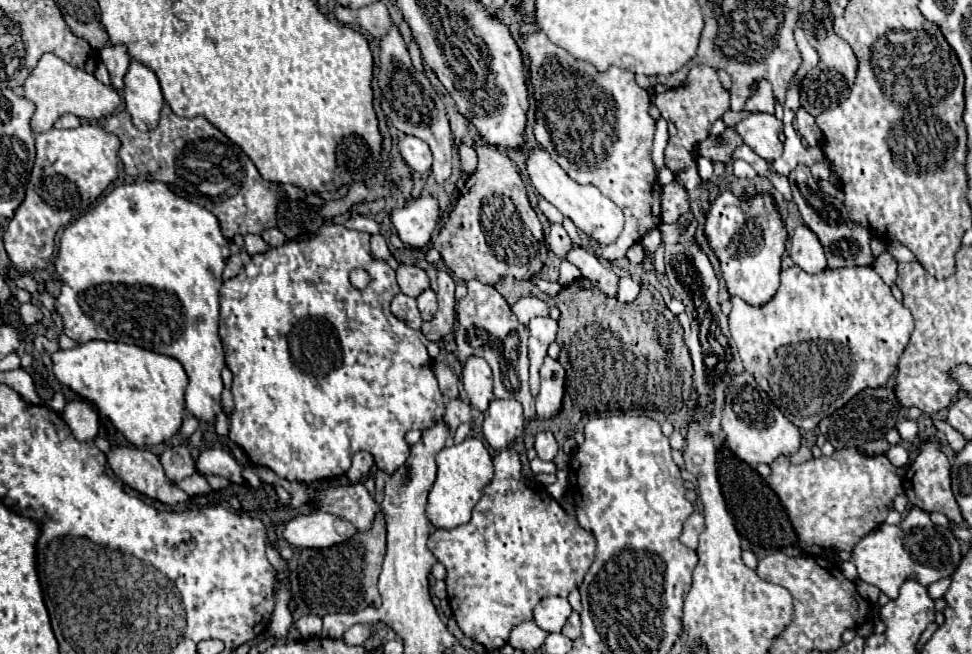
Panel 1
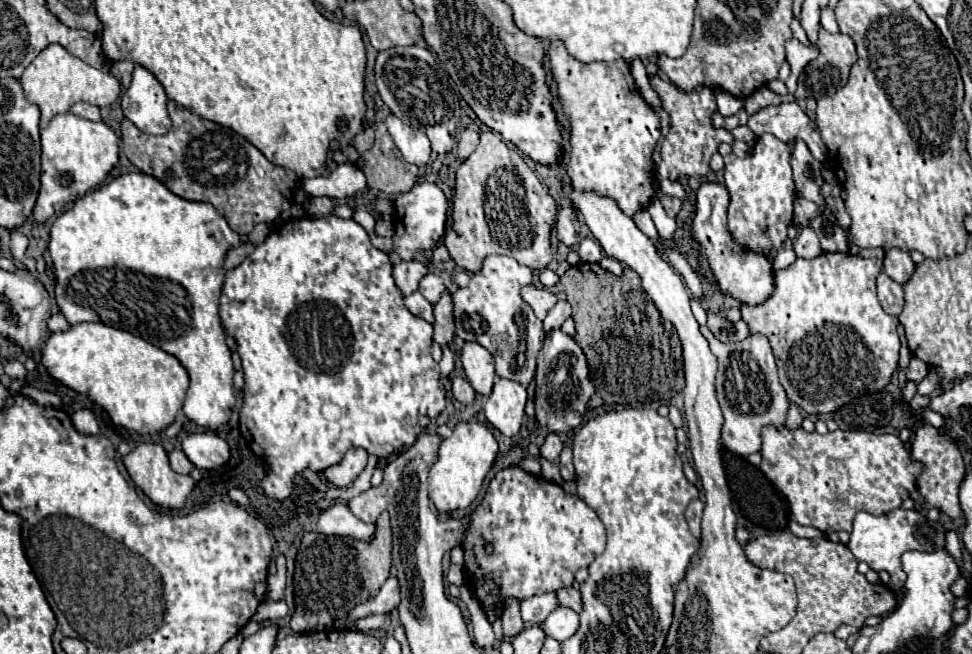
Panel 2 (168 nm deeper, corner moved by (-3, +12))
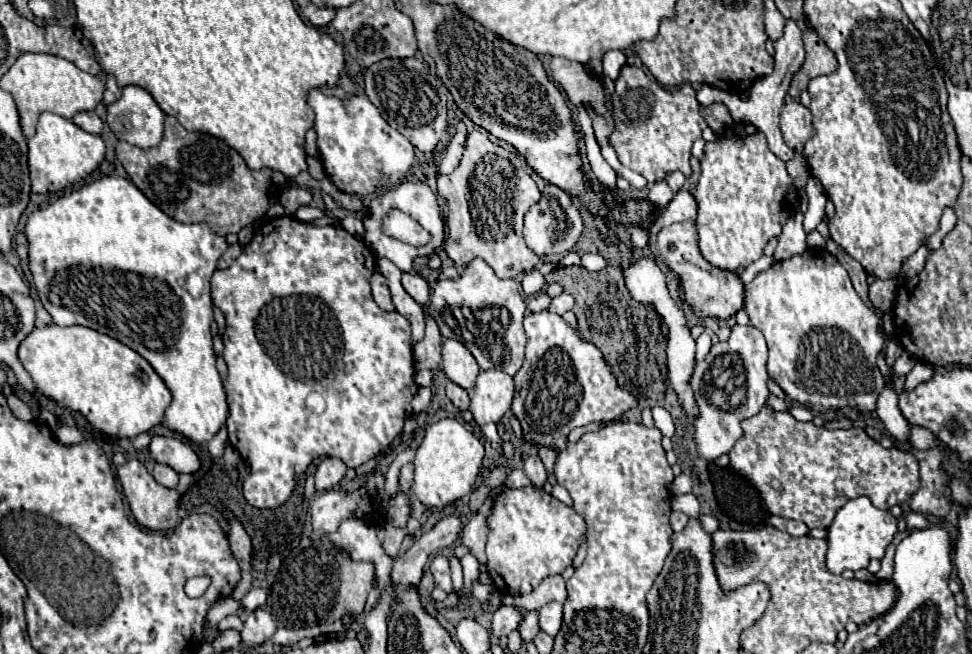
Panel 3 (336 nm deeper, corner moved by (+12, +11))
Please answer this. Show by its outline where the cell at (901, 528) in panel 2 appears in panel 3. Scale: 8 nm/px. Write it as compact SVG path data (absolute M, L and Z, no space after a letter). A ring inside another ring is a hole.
M860 495L856 499L850 499L834 517L830 527L826 529L826 567L830 573L840 575L844 569L858 571L862 567L868 567L870 559L882 559L888 543L898 531L898 519L890 511L876 509L866 495Z

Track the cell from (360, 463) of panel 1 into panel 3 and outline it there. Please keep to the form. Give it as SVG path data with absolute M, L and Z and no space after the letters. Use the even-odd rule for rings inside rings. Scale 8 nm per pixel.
M334 457L322 459L320 465L316 467L316 473L314 473L316 491L332 489L336 483L342 481L344 473L346 473L346 465L340 459L334 459Z

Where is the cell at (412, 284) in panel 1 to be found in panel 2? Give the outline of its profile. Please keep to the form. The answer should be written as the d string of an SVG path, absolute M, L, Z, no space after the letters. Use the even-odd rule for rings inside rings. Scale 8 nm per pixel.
M411 260L411 262L399 262L395 264L393 268L393 278L395 278L395 284L399 286L401 294L411 294L419 288L419 282L421 278L427 274L427 266L417 262L417 260Z

